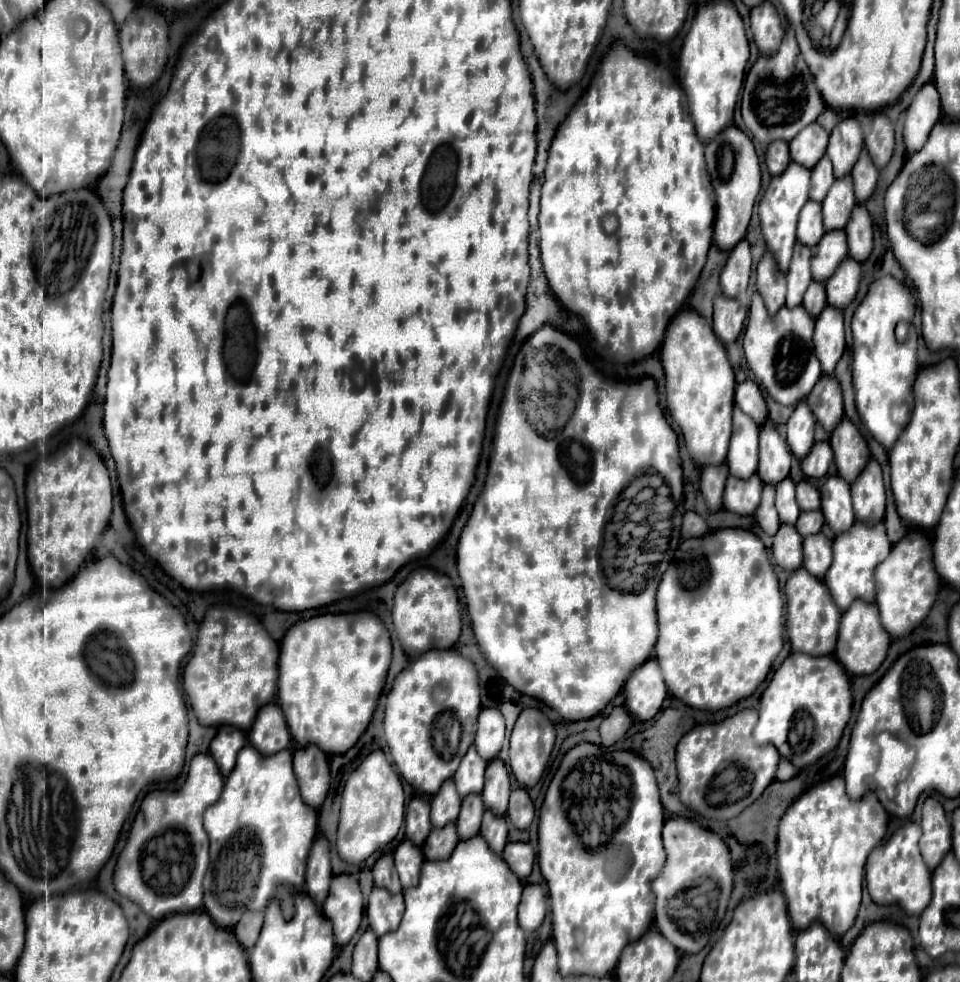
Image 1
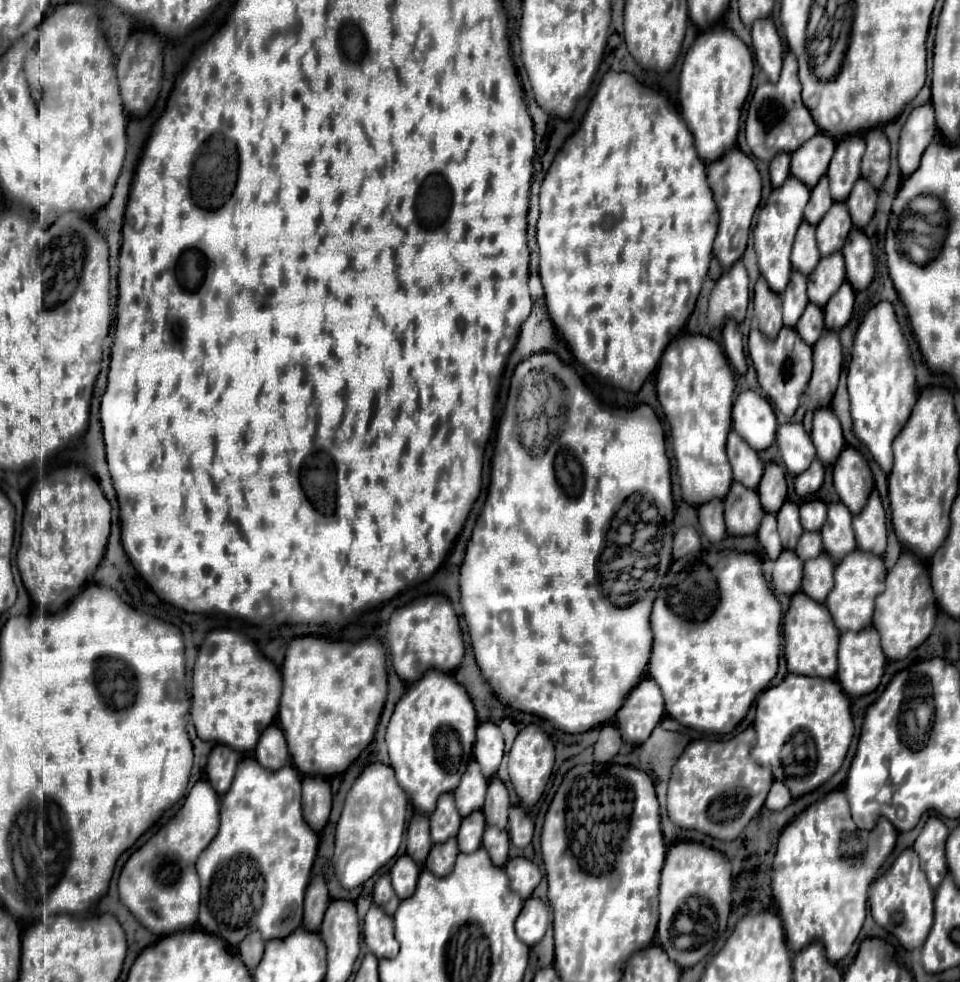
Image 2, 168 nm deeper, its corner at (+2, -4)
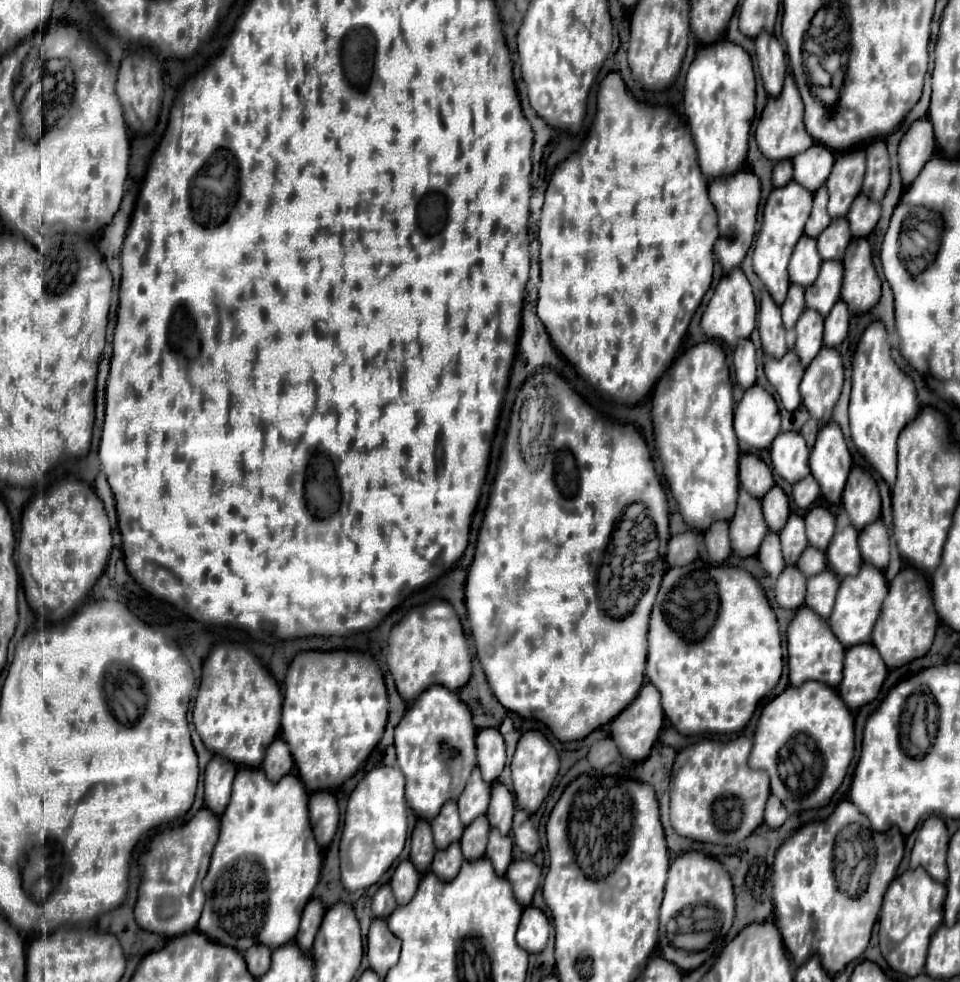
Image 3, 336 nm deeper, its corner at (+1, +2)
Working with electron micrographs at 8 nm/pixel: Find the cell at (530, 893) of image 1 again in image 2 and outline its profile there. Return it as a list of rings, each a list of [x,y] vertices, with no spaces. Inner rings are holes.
[[[529,897],[521,909],[521,917],[517,917],[517,937],[533,947],[535,943],[539,943],[545,935],[549,927],[549,909],[547,905],[537,899],[537,897]]]

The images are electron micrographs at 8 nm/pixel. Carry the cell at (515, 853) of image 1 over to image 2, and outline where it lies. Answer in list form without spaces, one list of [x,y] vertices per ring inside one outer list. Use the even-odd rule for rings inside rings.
[[[515,857],[509,859],[505,865],[505,873],[509,877],[511,889],[515,893],[519,893],[523,899],[529,899],[533,889],[541,883],[541,871],[535,863],[523,859],[523,857]]]

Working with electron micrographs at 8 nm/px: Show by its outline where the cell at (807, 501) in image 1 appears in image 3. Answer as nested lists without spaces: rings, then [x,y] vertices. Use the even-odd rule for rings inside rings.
[[[826,505],[812,507],[806,515],[808,543],[826,551],[826,547],[834,535],[834,525],[836,525],[836,517],[832,515],[832,511]]]

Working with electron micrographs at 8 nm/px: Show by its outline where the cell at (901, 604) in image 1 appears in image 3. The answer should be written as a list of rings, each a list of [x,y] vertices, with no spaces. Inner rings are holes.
[[[904,567],[892,581],[886,595],[886,603],[882,603],[882,615],[878,615],[878,623],[874,625],[872,643],[880,651],[884,663],[894,669],[916,657],[928,653],[934,633],[938,627],[938,613],[932,607],[930,599],[930,583],[922,571],[914,571],[914,567]]]

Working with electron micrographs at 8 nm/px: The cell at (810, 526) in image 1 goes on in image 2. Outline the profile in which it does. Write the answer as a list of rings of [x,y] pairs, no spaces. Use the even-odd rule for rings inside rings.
[[[803,533],[801,535],[801,541],[797,543],[797,549],[795,549],[797,557],[801,561],[809,561],[809,559],[815,559],[823,553],[823,545],[821,545],[821,535],[819,533]]]

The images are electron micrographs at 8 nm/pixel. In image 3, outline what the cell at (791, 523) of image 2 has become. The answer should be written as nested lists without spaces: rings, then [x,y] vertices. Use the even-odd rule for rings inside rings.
[[[790,515],[784,529],[780,531],[780,543],[786,563],[796,563],[800,553],[806,549],[808,539],[804,533],[804,519],[800,515]]]

